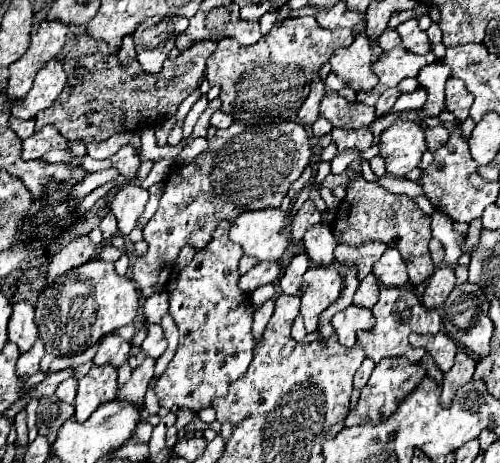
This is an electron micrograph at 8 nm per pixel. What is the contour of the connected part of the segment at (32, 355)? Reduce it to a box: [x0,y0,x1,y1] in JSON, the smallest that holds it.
[18,338,44,374]

